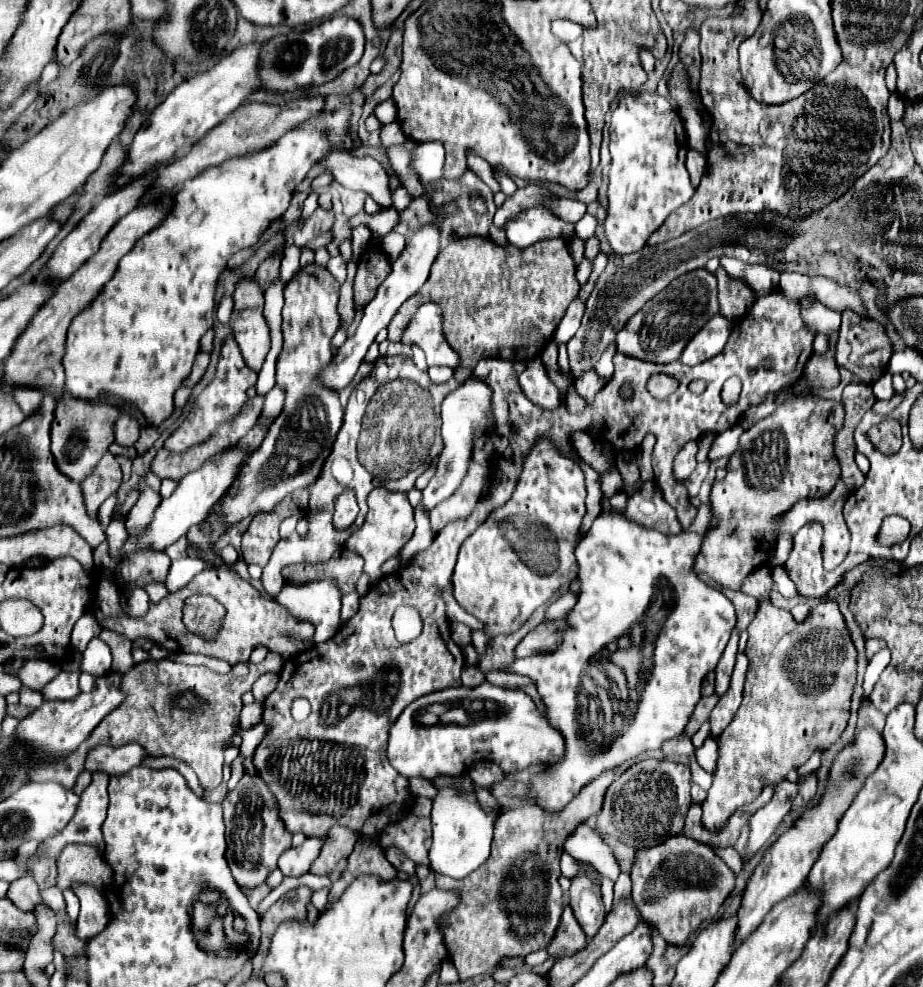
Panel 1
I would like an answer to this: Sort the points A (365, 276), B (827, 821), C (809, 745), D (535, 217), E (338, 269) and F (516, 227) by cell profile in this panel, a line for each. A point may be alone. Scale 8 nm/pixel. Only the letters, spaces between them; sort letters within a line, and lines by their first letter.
A
B
C
D F
E

